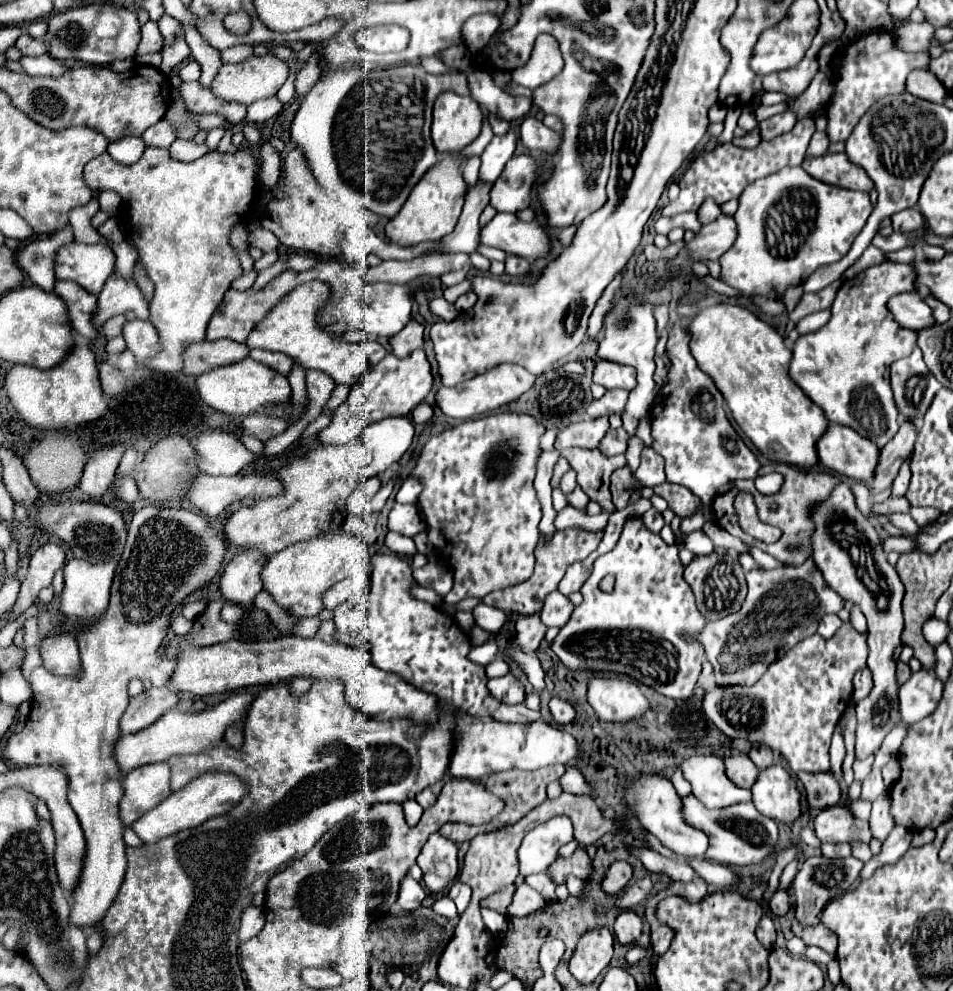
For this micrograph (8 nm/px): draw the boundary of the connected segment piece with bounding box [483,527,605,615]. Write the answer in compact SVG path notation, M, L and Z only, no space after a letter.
M571 527L571 529L565 529L565 531L557 531L555 537L553 537L553 541L551 541L551 545L545 547L543 543L539 543L537 553L535 553L535 557L537 557L535 573L533 573L527 581L523 581L523 583L519 583L519 585L513 585L513 587L507 587L507 589L493 591L491 595L485 595L485 597L483 597L483 603L493 605L493 607L497 607L497 609L503 609L505 613L517 611L517 613L521 613L521 615L527 615L527 613L537 613L537 611L541 611L545 597L547 597L551 591L557 589L557 585L559 585L559 581L563 579L567 567L569 567L571 563L575 563L575 561L585 559L589 553L593 553L593 551L597 549L597 545L601 543L603 533L605 533L603 529L601 529L601 531L585 531L585 529L579 529L579 527Z

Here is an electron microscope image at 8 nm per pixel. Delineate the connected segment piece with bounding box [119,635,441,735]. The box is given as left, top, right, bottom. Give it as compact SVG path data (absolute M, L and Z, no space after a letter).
M289 635L289 637L279 637L279 639L263 639L263 641L239 641L239 639L231 639L225 643L217 643L217 645L209 645L209 647L187 647L179 653L177 663L175 663L175 673L171 675L169 683L163 687L151 687L149 691L139 693L137 697L129 699L129 707L125 709L123 717L121 717L121 733L137 733L145 727L149 727L151 723L155 723L165 711L169 711L171 707L177 705L177 693L181 691L189 691L193 695L213 695L213 693L225 693L225 691L235 691L241 687L249 687L249 685L275 685L281 681L289 681L293 677L313 677L313 679L341 679L345 683L345 699L351 707L363 711L369 715L369 719L393 719L393 717L411 717L417 721L431 721L435 719L441 709L437 707L437 699L433 695L427 695L407 683L403 683L397 675L393 673L385 673L379 671L373 663L371 663L371 655L365 649L357 649L357 647L347 647L347 645L327 645L321 639L305 639L305 637L297 637L297 635Z

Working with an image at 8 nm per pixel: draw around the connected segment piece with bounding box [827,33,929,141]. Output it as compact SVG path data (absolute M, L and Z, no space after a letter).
M891 33L887 35L867 35L859 43L849 43L841 53L841 65L835 69L835 93L827 105L827 135L829 141L845 141L857 119L879 99L893 93L905 93L905 79L911 69L927 67L929 53L903 53L897 49Z

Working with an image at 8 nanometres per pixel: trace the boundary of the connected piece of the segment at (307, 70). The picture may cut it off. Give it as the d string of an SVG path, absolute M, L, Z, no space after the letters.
M309 59L307 65L297 75L297 83L295 83L296 94L300 97L304 96L311 89L311 85L319 79L319 75L321 75L319 61L317 59Z

